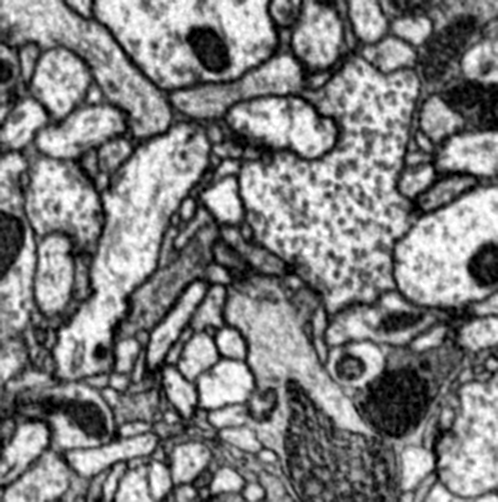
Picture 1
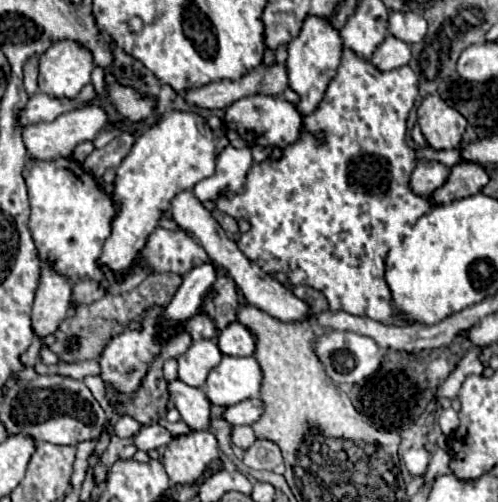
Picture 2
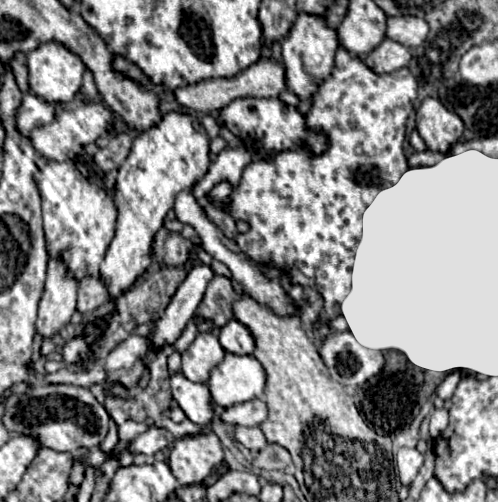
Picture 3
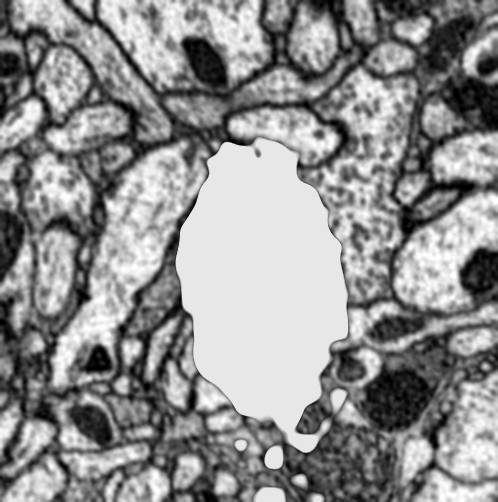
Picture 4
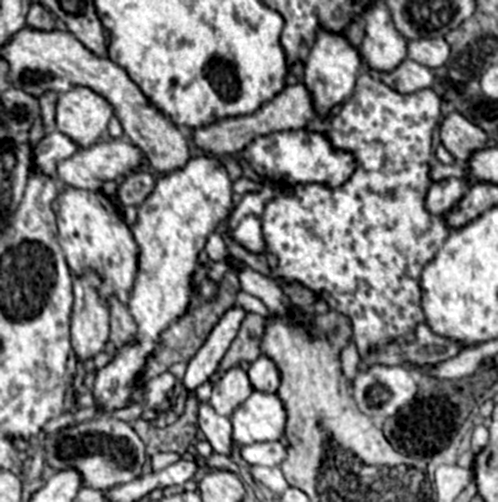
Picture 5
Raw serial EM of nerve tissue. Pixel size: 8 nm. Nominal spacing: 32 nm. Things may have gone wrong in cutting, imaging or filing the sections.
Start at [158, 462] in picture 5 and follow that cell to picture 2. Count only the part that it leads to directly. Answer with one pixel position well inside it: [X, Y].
[126, 428]

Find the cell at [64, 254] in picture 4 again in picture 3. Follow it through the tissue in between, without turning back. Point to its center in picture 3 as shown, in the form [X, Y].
[57, 306]

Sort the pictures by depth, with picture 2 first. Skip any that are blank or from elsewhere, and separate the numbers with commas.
2, 3, 5, 1, 4

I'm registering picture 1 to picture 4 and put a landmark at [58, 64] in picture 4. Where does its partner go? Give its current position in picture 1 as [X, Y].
[53, 68]

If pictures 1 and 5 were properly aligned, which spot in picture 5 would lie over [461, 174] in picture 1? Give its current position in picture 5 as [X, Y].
[484, 187]

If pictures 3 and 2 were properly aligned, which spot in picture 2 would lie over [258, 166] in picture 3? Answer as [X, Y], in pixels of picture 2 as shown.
[260, 164]

